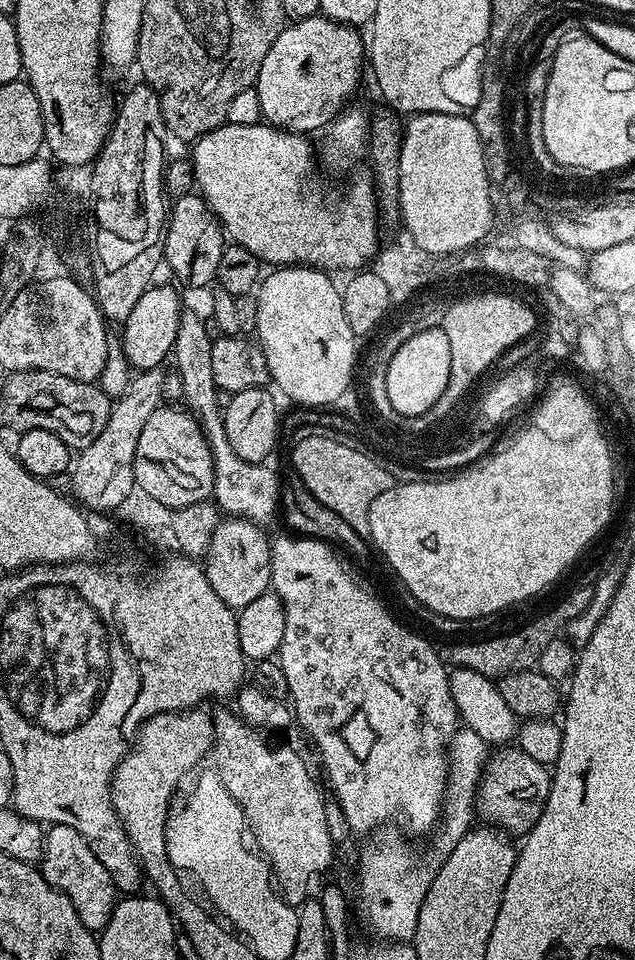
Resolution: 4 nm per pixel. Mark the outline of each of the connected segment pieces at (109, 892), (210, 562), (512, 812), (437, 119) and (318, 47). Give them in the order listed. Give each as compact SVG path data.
M53 824L47 829L44 838L44 854L38 861L38 870L70 902L74 902L74 910L78 910L78 918L82 918L82 926L86 926L94 934L104 931L110 922L110 914L116 909L118 889L110 878L110 870L98 862L94 850L90 850L88 840L78 834L71 826Z
M239 518L221 519L213 537L202 567L214 594L234 610L250 606L254 598L269 591L272 582L272 546L269 537L264 537L265 529L251 520Z
M500 746L484 763L483 775L476 790L475 811L485 825L495 826L508 834L523 838L538 822L550 794L552 773L549 765L535 761L519 746Z
M421 112L413 115L412 120L403 125L404 141L402 142L402 154L400 155L400 219L407 232L414 236L414 241L423 250L431 249L436 255L444 256L448 249L460 248L464 244L473 243L488 227L488 197L485 192L487 184L486 162L483 161L483 146L479 141L478 130L474 122L467 116L455 116L454 114L442 114L441 112Z
M317 14L289 23L274 38L274 46L262 58L262 70L254 87L258 90L258 102L262 102L262 117L274 128L283 128L285 132L301 134L319 133L345 111L348 99L356 92L360 84L360 67L366 64L366 40L360 37L351 24L339 24L323 14Z

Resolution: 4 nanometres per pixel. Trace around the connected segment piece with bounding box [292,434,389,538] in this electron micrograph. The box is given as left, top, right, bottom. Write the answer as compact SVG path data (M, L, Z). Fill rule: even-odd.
M314 434L318 436L304 436L292 448L292 468L295 479L301 480L322 502L322 506L334 510L342 522L350 526L359 536L370 537L370 508L368 504L381 489L388 488L389 476L371 460L367 460L352 449L343 448L341 439L332 434Z

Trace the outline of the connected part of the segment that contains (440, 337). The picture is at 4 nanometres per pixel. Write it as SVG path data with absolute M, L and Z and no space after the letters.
M430 327L406 336L405 342L390 358L385 374L386 391L398 414L412 416L430 410L438 398L442 398L442 390L446 390L446 382L450 380L450 341L443 327Z

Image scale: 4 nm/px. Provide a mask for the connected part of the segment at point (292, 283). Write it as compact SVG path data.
M280 266L272 272L263 277L259 281L258 287L254 292L254 307L257 310L258 322L256 323L256 330L254 333L255 339L258 341L262 354L266 358L266 366L268 367L268 374L271 383L277 384L286 395L300 406L332 406L336 403L335 400L340 400L344 396L344 391L352 384L352 378L354 382L354 373L358 368L358 348L356 352L356 344L358 344L358 338L350 330L350 322L346 322L346 310L344 309L344 297L341 289L336 288L336 284L331 280L327 271L319 268L309 268L307 266Z

